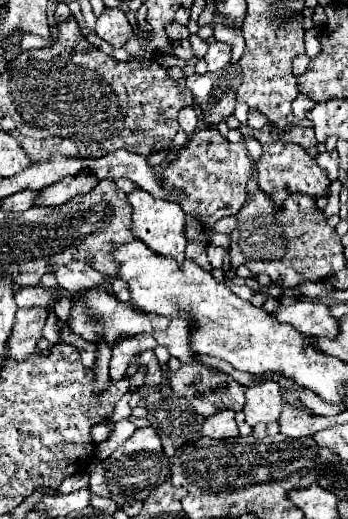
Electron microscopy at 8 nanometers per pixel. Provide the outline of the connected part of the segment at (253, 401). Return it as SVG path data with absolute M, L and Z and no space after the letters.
M268 380L260 386L246 388L246 422L250 426L258 422L276 422L282 412L282 396L280 386L274 380Z

